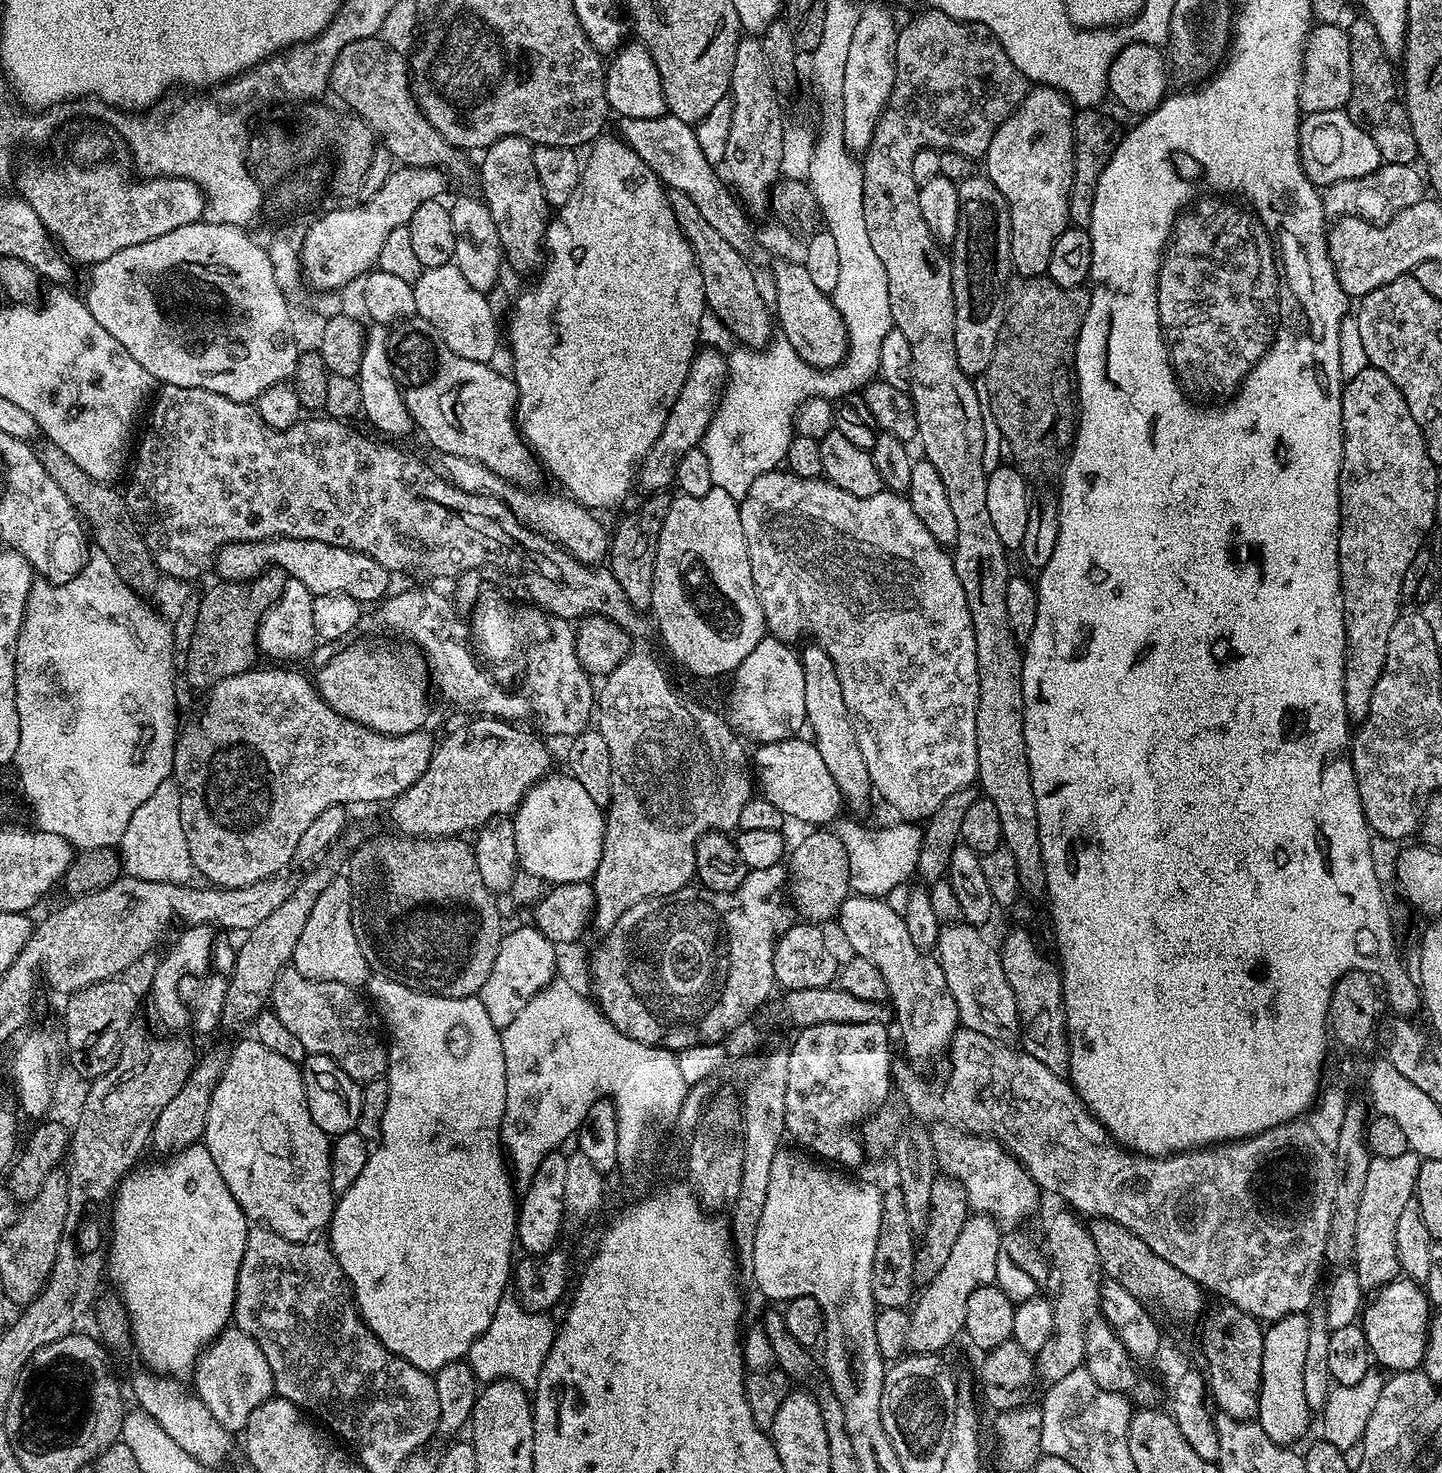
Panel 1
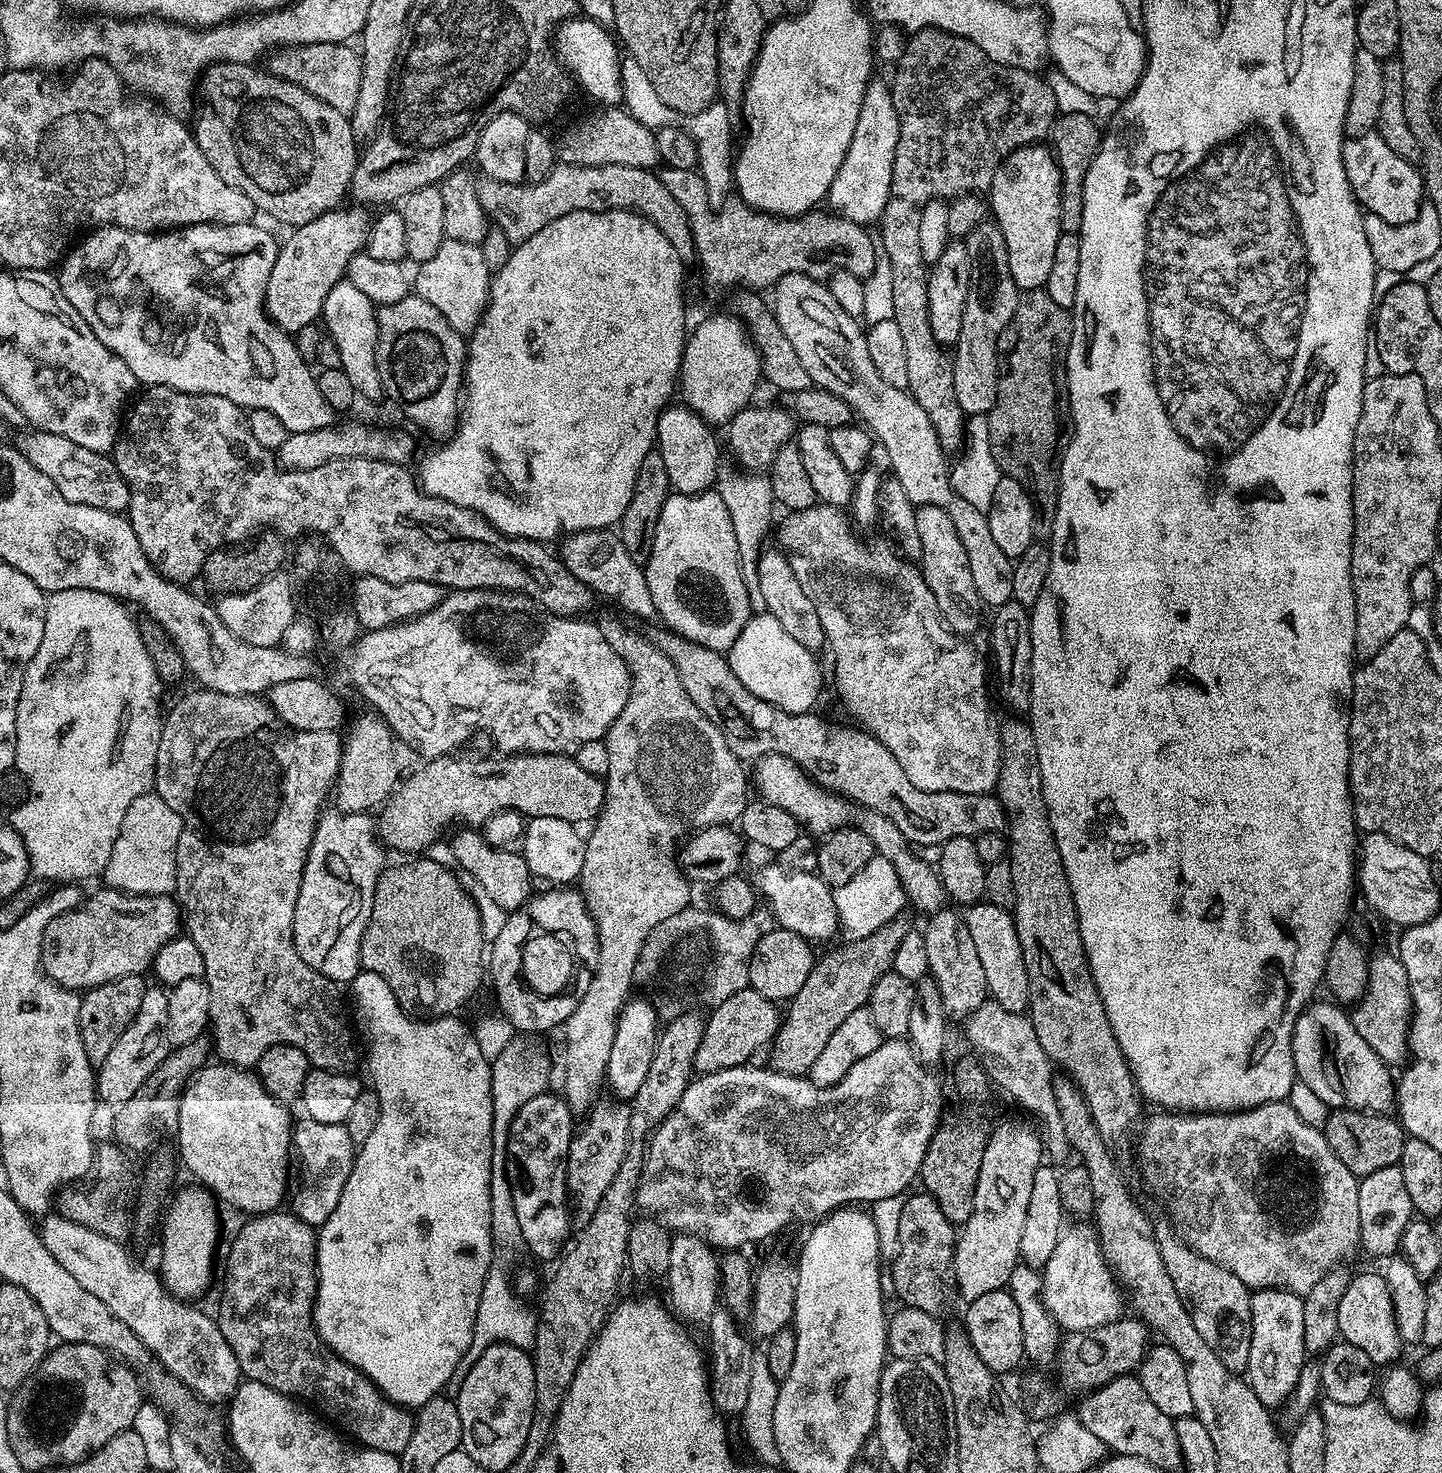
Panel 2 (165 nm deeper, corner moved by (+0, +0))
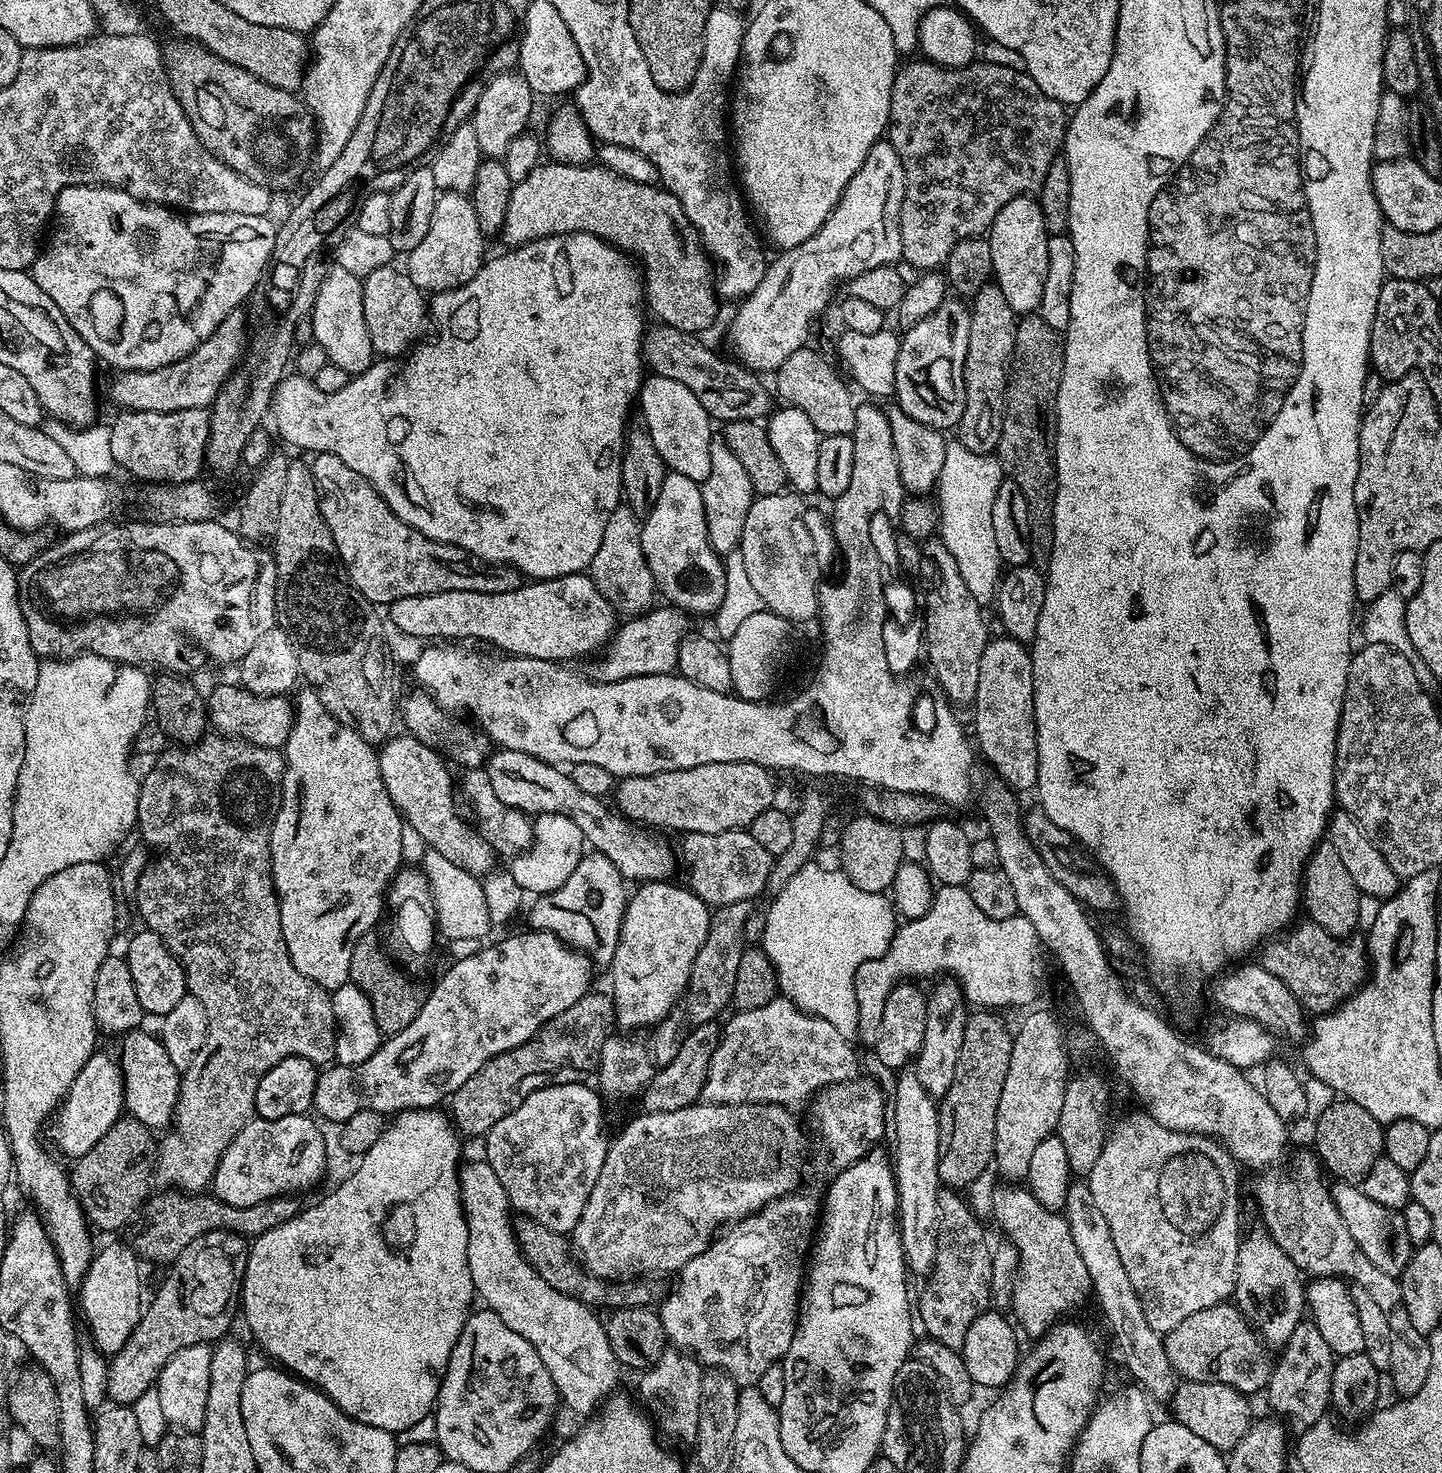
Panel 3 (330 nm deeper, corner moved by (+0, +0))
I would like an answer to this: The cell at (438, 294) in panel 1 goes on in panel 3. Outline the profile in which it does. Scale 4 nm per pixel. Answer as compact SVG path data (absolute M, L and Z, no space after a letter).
M441 191L436 198L434 218L430 218L430 230L426 230L426 238L422 238L422 242L418 242L418 246L414 246L414 250L406 254L406 260L408 260L406 271L410 282L414 282L414 286L418 286L425 294L445 292L470 282L470 278L478 274L478 270L485 262L484 243L486 243L486 237L479 229L471 199L463 192Z

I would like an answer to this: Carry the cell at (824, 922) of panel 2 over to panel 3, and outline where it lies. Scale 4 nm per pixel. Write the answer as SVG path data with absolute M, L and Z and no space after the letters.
M748 830L718 834L687 833L678 844L678 856L688 867L687 887L709 906L752 900L769 883L774 857L756 842Z

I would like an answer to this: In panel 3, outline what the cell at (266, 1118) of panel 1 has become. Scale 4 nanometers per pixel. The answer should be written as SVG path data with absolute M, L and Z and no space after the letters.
M144 1031L129 1032L121 1039L124 1041L120 1044L118 1063L124 1076L124 1107L131 1119L142 1122L147 1128L164 1130L174 1119L181 1073L170 1062L170 1054L166 1054L159 1039Z

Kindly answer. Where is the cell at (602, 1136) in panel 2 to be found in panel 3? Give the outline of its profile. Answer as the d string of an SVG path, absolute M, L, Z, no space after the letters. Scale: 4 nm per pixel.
M673 1014L659 1020L651 1028L641 1031L639 1034L610 1034L606 1042L602 1042L602 1054L598 1077L598 1092L601 1097L612 1100L624 1100L627 1096L639 1097L654 1074L664 1068L678 1054L682 1031L680 1032L679 1015Z

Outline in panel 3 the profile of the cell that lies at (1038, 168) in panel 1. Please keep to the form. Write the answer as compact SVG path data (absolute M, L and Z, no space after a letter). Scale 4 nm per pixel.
M1031 195L1019 196L1006 202L1006 206L998 210L991 231L987 233L994 283L1002 290L1006 302L1010 302L1010 310L1017 314L1035 313L1042 302L1049 235L1046 222L1042 218L1040 201Z

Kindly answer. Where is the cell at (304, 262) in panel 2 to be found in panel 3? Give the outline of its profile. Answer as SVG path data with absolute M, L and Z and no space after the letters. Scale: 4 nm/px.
M238 306L228 312L222 322L210 334L201 340L188 356L178 358L178 362L170 362L170 366L162 366L149 372L120 372L112 380L108 388L108 396L117 404L117 409L129 412L166 412L180 410L211 409L214 398L222 390L222 386L241 363L250 339L250 321L245 309Z

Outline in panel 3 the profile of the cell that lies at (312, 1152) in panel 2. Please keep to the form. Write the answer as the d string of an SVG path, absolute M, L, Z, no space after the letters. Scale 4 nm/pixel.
M308 1114L277 1120L254 1118L229 1142L220 1156L216 1173L212 1175L211 1195L235 1208L245 1208L275 1196L304 1194L307 1188L314 1187L323 1178L324 1167L328 1164L328 1148L324 1145L324 1136L315 1122L317 1123Z

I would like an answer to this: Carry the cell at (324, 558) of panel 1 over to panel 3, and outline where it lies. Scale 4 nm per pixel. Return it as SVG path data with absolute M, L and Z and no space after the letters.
M584 572L553 580L532 580L509 592L450 590L398 598L387 605L386 620L402 635L424 640L420 642L485 640L510 656L534 656L557 662L574 662L570 660L599 653L618 627L616 609Z

